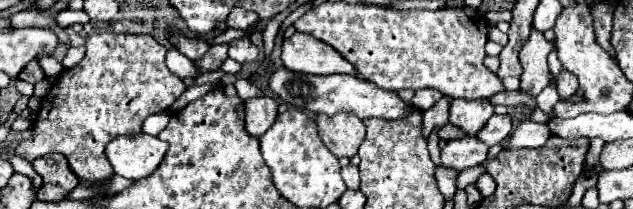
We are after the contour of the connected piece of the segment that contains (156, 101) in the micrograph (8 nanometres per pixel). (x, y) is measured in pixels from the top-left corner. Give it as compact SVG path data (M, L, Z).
M92 33L86 37L86 55L84 59L74 65L72 69L62 71L52 89L42 99L42 107L38 111L34 123L34 135L22 141L16 147L16 153L26 159L34 161L44 153L62 153L68 159L72 173L82 181L102 181L114 175L112 165L104 157L106 145L120 137L120 135L138 135L142 133L142 123L148 115L160 113L168 109L184 91L186 85L180 77L168 71L166 63L166 49L156 43L152 35L132 35L132 33Z

